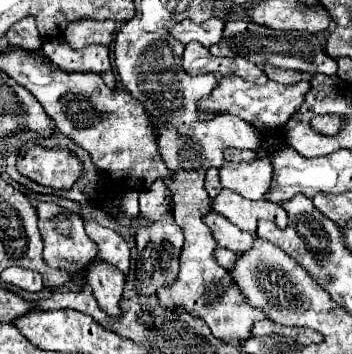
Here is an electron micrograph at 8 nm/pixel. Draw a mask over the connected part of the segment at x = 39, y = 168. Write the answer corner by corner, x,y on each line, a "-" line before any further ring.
24,143
18,151
16,169
24,177
52,189
72,189
82,177
82,163
70,149
48,149
36,143

